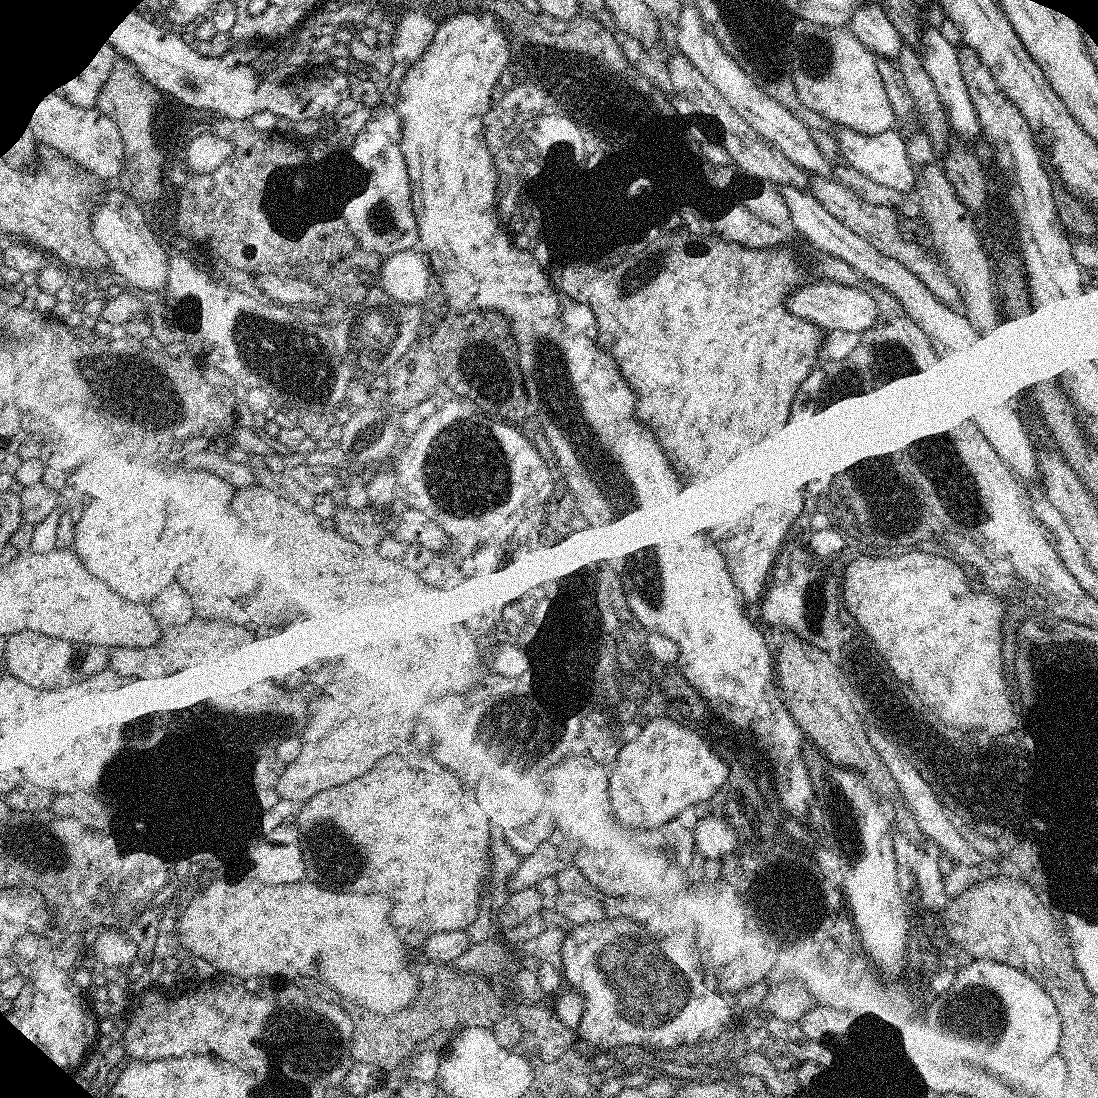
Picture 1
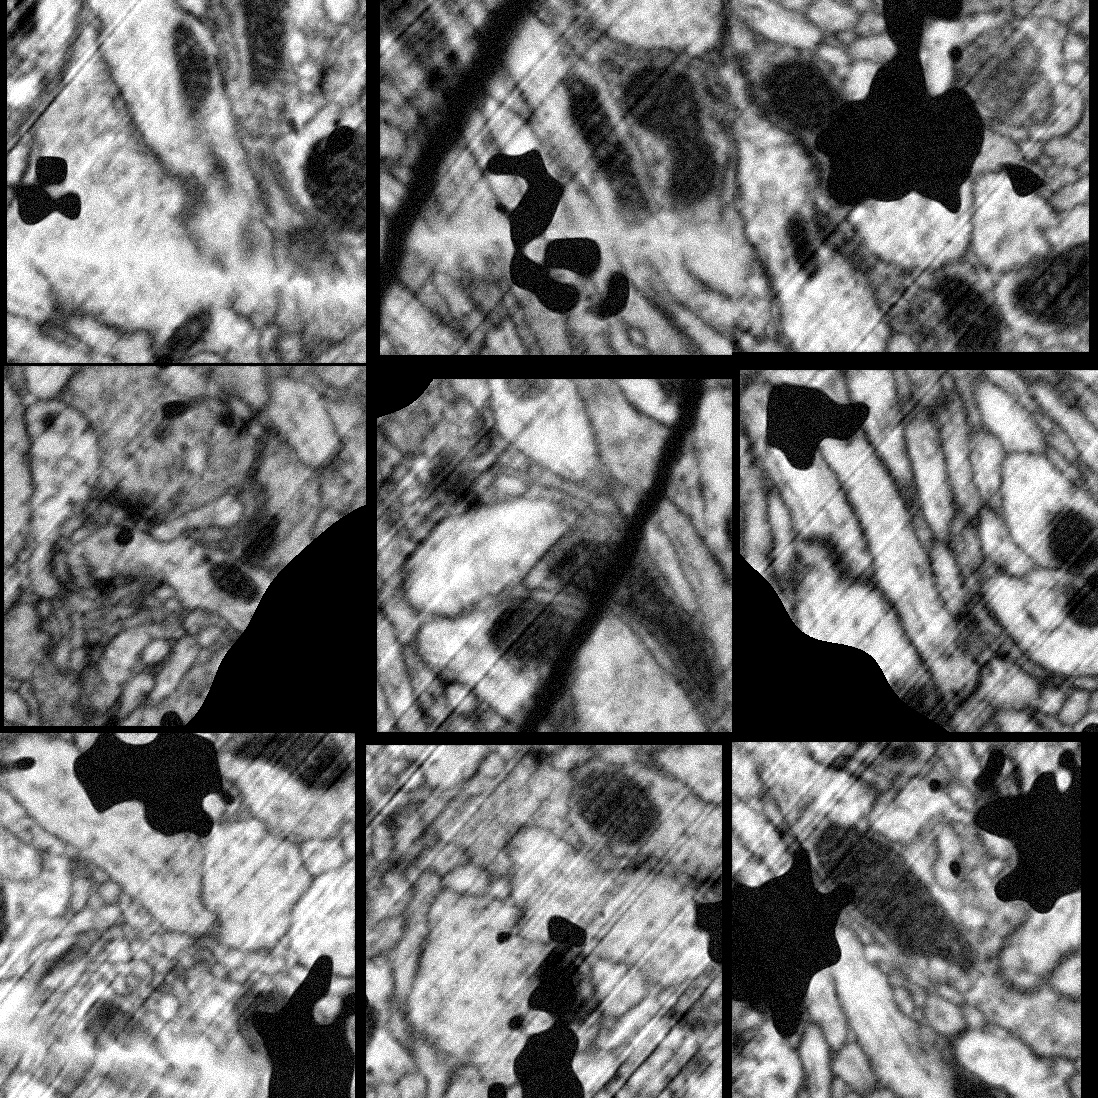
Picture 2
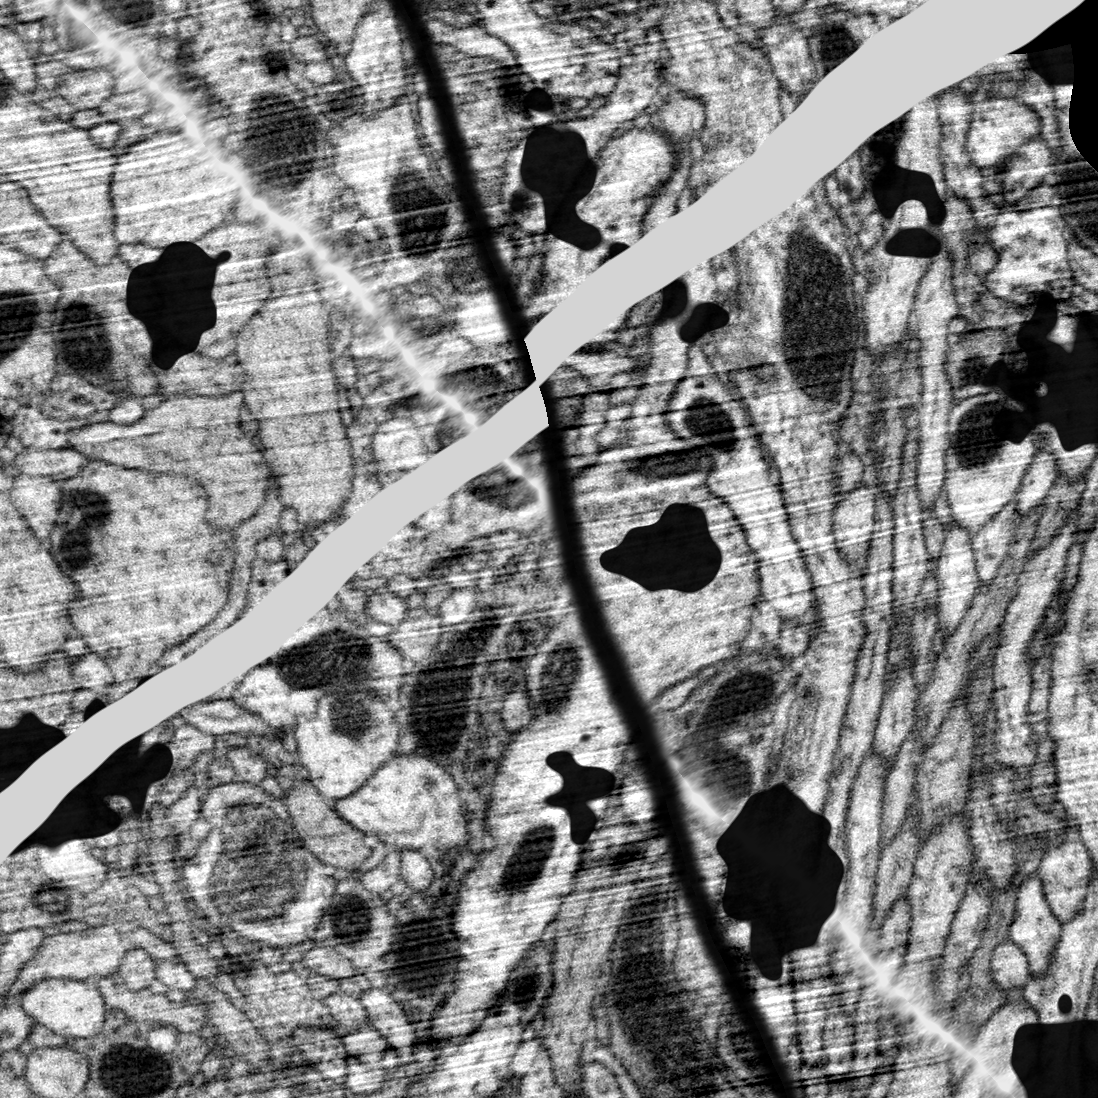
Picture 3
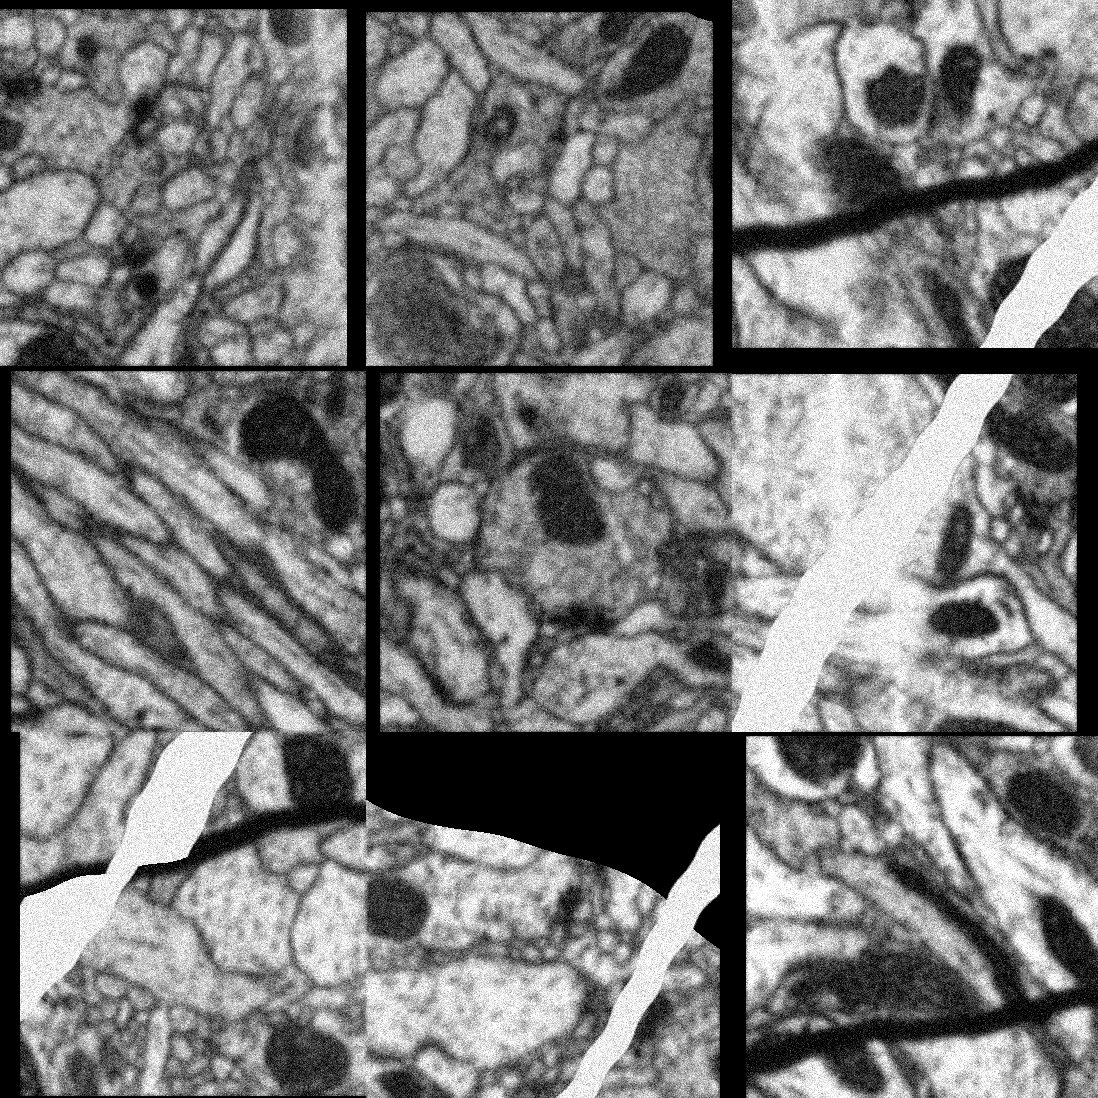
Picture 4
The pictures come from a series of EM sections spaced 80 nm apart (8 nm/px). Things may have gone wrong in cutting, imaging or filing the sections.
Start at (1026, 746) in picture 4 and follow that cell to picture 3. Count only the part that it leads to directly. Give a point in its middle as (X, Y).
(384, 1011)

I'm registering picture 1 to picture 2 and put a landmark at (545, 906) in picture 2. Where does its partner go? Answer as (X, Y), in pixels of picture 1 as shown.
(355, 929)

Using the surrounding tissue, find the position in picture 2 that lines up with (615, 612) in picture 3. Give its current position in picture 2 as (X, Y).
(124, 184)

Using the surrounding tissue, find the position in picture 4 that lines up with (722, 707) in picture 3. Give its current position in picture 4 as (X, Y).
(331, 480)

